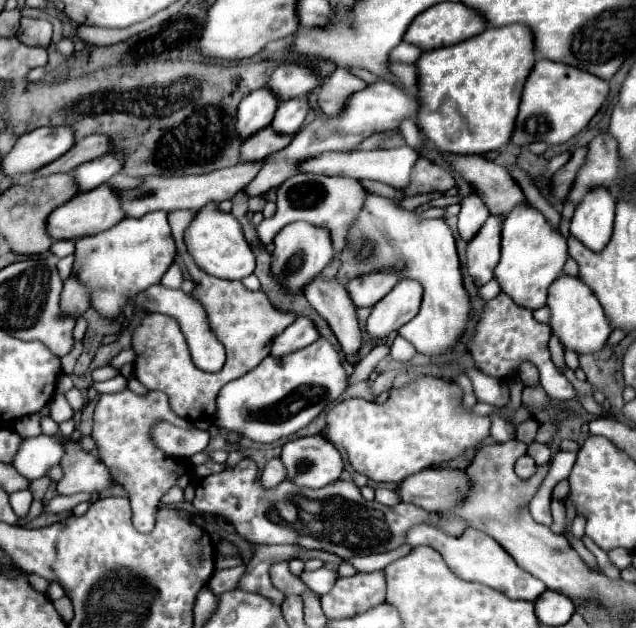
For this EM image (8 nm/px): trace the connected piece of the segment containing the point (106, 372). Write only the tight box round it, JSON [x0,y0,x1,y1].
[91,365,119,381]

